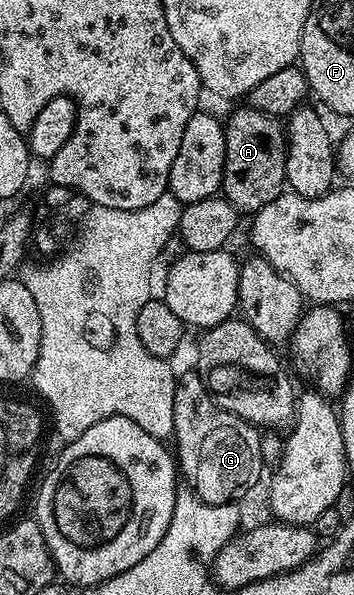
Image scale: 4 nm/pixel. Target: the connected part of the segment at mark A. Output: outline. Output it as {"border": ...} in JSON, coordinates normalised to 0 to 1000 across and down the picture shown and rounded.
{"border":[[[681,180],[647,193],[630,205],[638,261],[633,262],[633,309],[627,329],[647,338],[681,360],[720,361],[751,341],[774,341],[791,324],[805,323],[808,261],[814,259],[814,234],[808,210],[794,198],[766,197],[726,183]]]}

